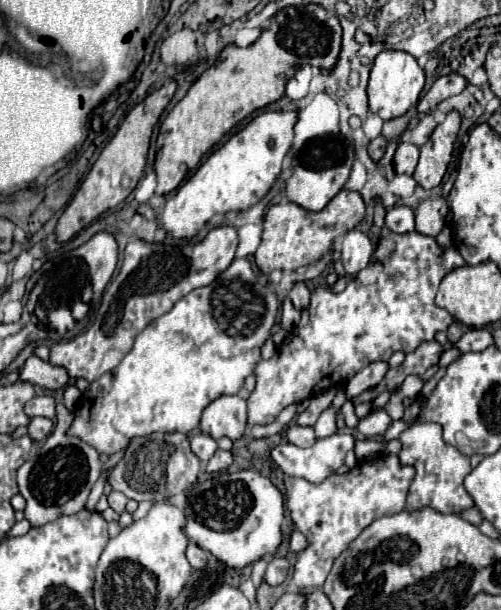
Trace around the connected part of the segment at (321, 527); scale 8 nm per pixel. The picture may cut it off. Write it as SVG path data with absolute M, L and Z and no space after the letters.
M381 454L373 460L361 460L347 474L331 474L321 484L311 484L303 478L285 476L287 510L295 526L309 540L309 546L297 554L293 582L299 590L321 588L331 572L333 560L361 534L365 526L385 514L395 514L405 508L409 484L415 476L413 466L403 466L399 456Z

